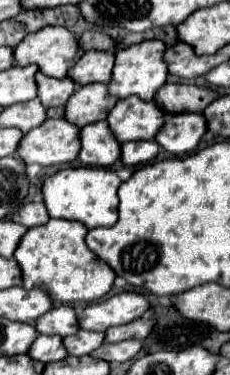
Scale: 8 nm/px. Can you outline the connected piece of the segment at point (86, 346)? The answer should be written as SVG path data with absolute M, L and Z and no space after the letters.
M79 331L75 335L65 337L65 349L69 351L69 355L89 355L93 353L97 347L101 347L105 333L101 331Z

